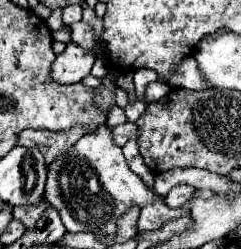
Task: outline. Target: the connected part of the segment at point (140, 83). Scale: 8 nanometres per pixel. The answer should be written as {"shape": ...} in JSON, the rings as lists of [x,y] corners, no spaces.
{"shape":[[[139,69],[139,71],[135,71],[135,91],[137,91],[137,97],[143,97],[147,85],[153,83],[153,81],[159,81],[157,73],[153,73],[153,71],[149,71],[149,69]]]}

